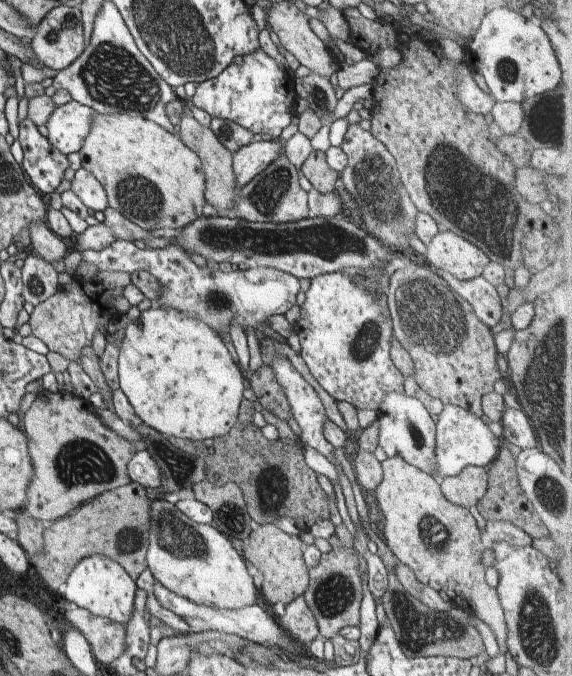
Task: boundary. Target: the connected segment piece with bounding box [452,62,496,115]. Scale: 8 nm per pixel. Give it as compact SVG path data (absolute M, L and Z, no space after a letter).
M460 63L452 68L457 81L457 98L459 102L475 114L485 115L491 112L496 100L485 94L474 81L466 63Z

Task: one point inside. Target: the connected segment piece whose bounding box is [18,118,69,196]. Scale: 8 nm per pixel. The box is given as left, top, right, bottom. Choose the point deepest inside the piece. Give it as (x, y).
(45, 166)

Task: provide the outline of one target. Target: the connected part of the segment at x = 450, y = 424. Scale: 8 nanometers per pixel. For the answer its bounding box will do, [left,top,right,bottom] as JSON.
[435,405,502,481]

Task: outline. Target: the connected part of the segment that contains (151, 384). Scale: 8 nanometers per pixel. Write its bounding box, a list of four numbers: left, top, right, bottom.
[119,306,246,442]

